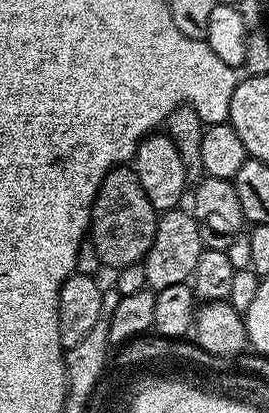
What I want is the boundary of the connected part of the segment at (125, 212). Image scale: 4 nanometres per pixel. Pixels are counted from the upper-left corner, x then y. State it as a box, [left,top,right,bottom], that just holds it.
[89,166,158,272]

